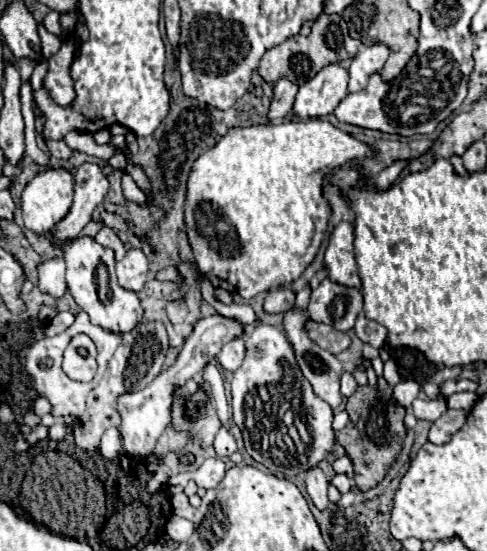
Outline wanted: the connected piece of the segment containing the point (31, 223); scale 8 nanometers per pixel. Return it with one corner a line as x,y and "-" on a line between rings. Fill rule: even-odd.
48,169
46,173
36,175
22,193
22,217
24,217
26,229
52,241
54,239
52,233
54,233
58,221
62,221
72,207
72,193
74,193
72,187
74,187
74,177
72,177
72,173
68,173
64,169
56,169
56,171

